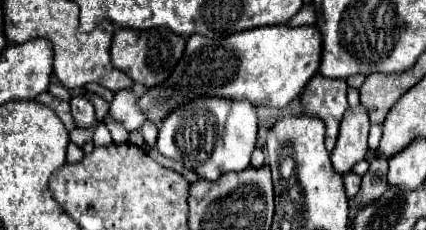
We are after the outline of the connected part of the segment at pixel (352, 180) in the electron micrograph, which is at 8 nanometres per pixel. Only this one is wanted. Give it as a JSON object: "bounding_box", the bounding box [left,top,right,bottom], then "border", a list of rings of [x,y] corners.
{"bounding_box":[344,171,360,197],"border":[[[350,171],[350,173],[346,173],[344,175],[344,185],[346,185],[346,193],[348,193],[348,197],[354,197],[356,193],[358,193],[358,189],[360,189],[360,175],[356,175],[354,171]]]}

